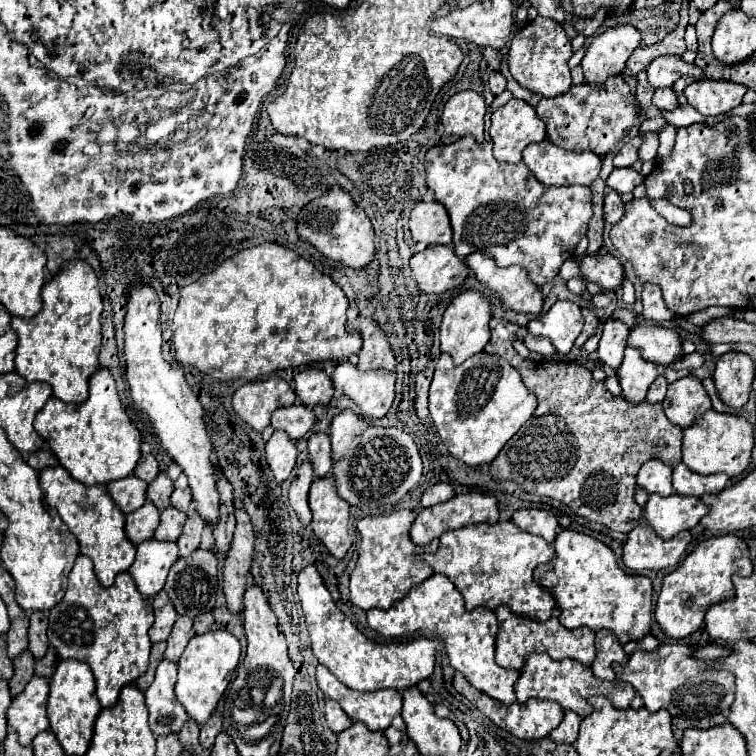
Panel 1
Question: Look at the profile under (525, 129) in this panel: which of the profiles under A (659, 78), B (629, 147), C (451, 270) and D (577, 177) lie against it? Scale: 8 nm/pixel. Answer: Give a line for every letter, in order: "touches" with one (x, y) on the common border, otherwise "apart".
A: apart
B: apart
C: apart
D: touches (529, 145)

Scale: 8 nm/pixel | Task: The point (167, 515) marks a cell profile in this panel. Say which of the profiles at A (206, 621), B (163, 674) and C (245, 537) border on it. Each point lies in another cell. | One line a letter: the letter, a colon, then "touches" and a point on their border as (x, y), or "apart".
A: apart
B: apart
C: apart

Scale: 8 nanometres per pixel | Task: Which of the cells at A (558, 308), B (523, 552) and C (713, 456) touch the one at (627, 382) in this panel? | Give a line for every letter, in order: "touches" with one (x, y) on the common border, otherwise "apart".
A: apart
B: apart
C: apart

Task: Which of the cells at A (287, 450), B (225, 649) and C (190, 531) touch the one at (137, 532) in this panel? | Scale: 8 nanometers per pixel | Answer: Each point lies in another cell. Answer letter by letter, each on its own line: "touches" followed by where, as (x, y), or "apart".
A: apart
B: apart
C: apart

